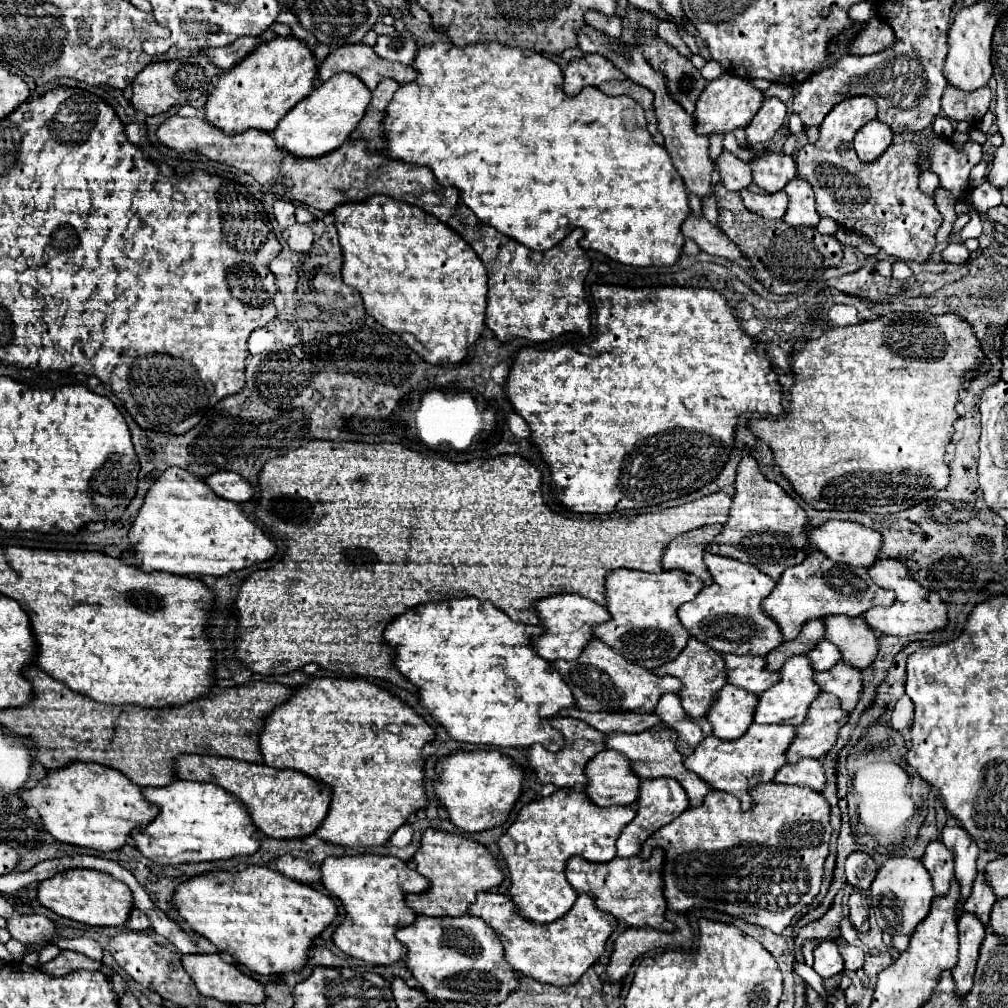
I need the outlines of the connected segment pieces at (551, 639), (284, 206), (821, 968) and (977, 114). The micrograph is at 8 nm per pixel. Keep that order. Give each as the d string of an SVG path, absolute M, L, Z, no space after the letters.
M559 593L559 595L549 595L545 599L539 599L535 603L535 615L541 621L543 633L539 635L539 639L533 639L533 649L539 657L547 659L547 661L555 661L555 659L577 659L581 647L587 645L587 639L593 637L593 625L603 623L609 619L609 611L585 597L579 595L571 595L571 593Z
M277 199L273 209L275 209L275 219L277 219L281 229L287 229L287 227L295 225L295 205L291 201Z
M823 941L815 947L813 951L815 955L815 963L813 963L813 969L821 975L821 977L833 977L837 973L841 973L845 967L843 967L843 957L839 953L839 947L835 941Z
M947 85L941 97L941 109L945 111L947 117L955 121L969 121L971 125L977 125L981 117L987 113L991 97L993 93L989 85L979 87L975 91L963 91L963 89Z

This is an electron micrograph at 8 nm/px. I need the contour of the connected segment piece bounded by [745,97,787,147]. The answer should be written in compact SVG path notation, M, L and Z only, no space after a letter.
M771 97L765 99L759 113L755 115L755 119L747 125L747 141L749 145L759 145L759 143L767 143L769 139L775 137L775 133L783 127L787 117L787 107L783 101Z

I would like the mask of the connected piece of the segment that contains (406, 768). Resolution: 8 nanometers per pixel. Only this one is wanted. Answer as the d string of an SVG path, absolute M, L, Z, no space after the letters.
M323 677L323 679L313 679L311 683L307 685L299 685L299 687L293 687L293 693L291 697L277 705L265 719L263 719L263 727L261 727L261 733L259 733L259 747L261 747L261 755L263 755L263 761L269 765L269 767L287 767L287 769L295 769L295 771L301 771L303 775L315 779L317 783L323 783L327 787L331 787L331 805L329 805L329 811L323 819L323 823L315 829L315 835L327 843L333 843L333 845L339 845L339 847L369 847L369 845L383 845L389 835L401 827L403 823L407 823L407 817L411 813L415 813L417 809L425 807L427 805L427 799L425 799L425 789L423 789L423 757L421 757L421 747L429 741L433 741L435 733L433 729L425 723L425 719L421 719L411 707L407 707L401 699L393 697L389 691L377 687L375 683L371 681L365 681L365 679L329 679L329 677Z

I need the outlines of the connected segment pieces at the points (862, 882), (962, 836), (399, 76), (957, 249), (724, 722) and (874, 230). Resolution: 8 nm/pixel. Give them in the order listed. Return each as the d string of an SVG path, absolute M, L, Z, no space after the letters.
M853 851L845 861L845 875L853 887L869 889L877 873L877 863L865 851Z
M945 825L941 829L941 841L955 857L955 879L959 879L959 885L963 887L963 899L965 899L971 893L971 885L977 875L975 861L979 855L979 847L961 825L953 825L953 827Z
M365 43L339 47L333 53L329 53L329 57L319 65L319 79L325 81L341 71L357 75L371 91L379 85L379 81L387 77L395 79L399 85L411 83L419 77L419 71L415 67L385 61L375 53L371 45Z
M949 243L943 251L941 251L941 259L945 263L953 263L953 265L963 265L969 261L969 251L961 245L961 243Z
M727 683L721 691L715 693L715 699L705 715L713 727L713 735L725 741L739 739L753 723L755 703L757 695Z
M849 97L837 103L825 117L823 125L819 127L821 139L817 141L817 145L805 145L797 153L797 173L799 177L807 179L813 185L821 217L831 217L847 231L855 231L871 237L879 249L901 261L925 261L935 247L935 231L943 219L935 207L933 197L923 195L917 187L917 177L921 173L919 159L923 155L923 147L915 145L914 142L891 144L875 161L871 163L859 161L853 149L853 135L865 123L873 121L875 113L877 113L877 103L871 97Z

